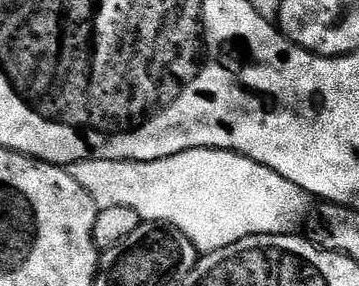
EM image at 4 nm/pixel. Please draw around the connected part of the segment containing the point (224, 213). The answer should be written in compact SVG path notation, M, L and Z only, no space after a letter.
M197 147L160 161L147 163L113 163L107 159L86 159L83 163L71 163L68 167L72 181L76 181L92 197L99 209L123 207L132 209L139 220L160 223L180 229L194 243L200 253L217 253L228 245L253 235L289 235L299 230L298 226L308 219L306 202L308 196L292 181L280 177L272 169L251 159L236 154L235 151L213 151L207 147Z

